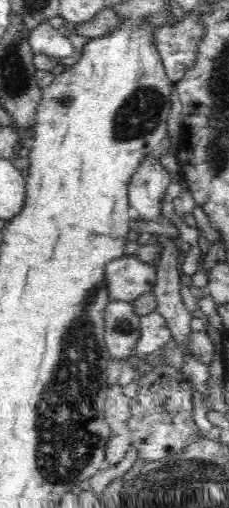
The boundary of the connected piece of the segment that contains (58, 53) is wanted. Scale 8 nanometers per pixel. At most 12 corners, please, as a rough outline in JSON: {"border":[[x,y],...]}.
{"border":[[48,22],[30,32],[34,54],[67,59],[74,46]]}

